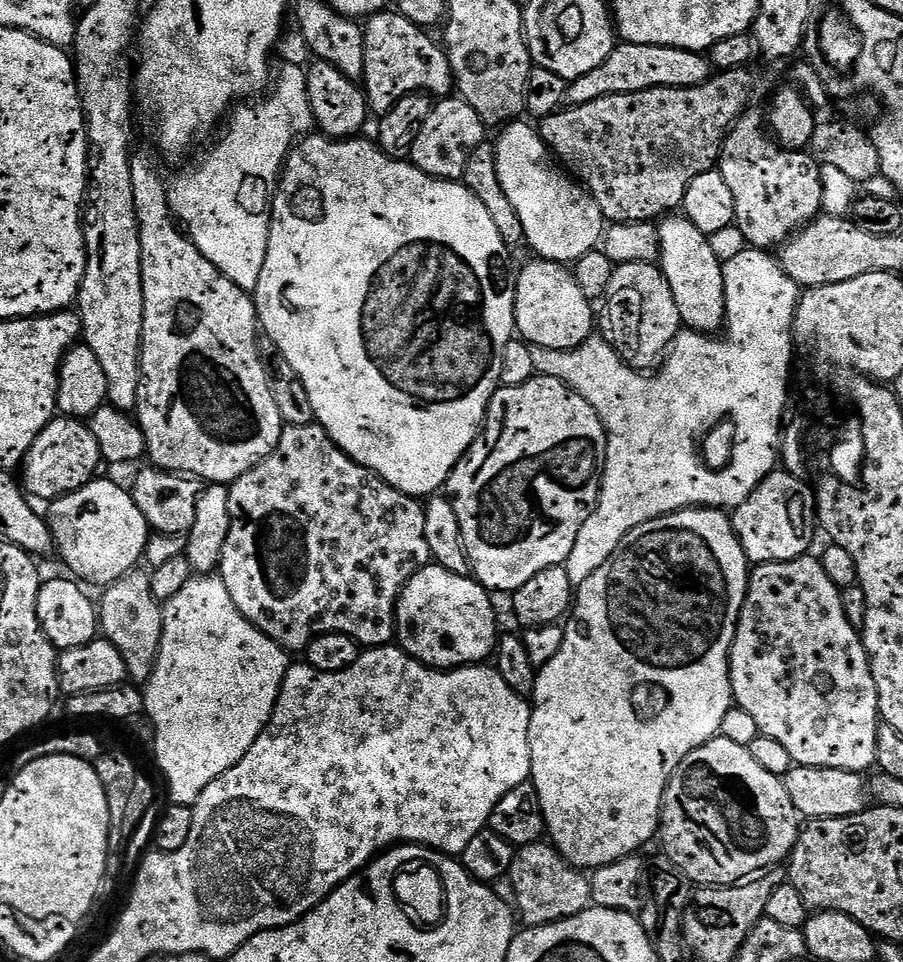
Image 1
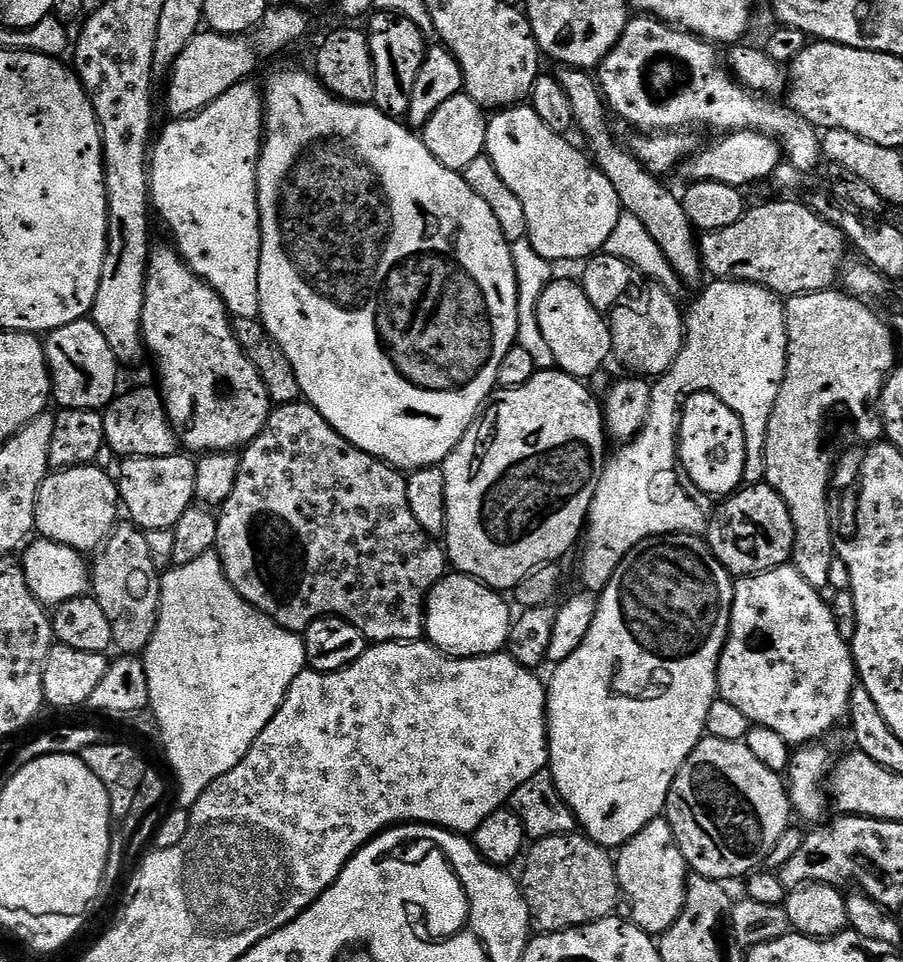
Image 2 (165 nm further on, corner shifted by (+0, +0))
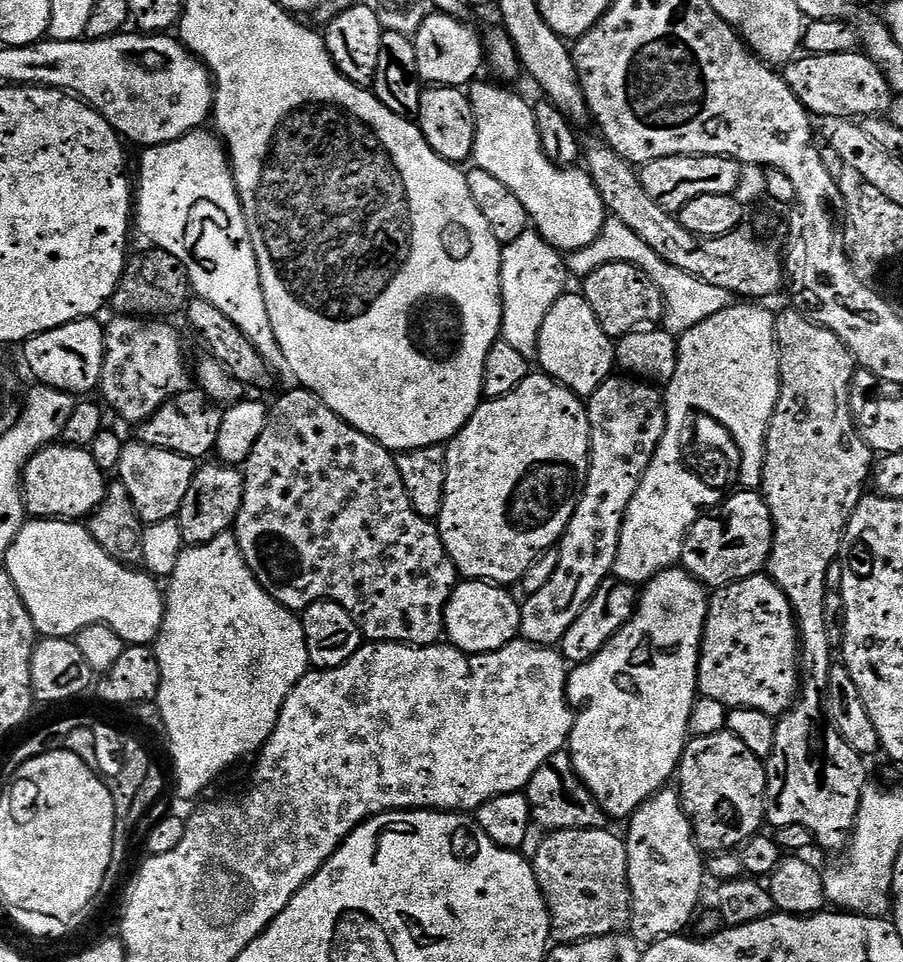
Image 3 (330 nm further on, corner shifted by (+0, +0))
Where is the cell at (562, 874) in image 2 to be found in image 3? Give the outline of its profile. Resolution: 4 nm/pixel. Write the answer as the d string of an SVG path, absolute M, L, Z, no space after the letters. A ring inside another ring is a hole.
M579 828L578 830L562 830L561 832L549 832L545 835L540 845L537 856L530 861L536 881L540 887L540 893L548 907L548 913L552 916L551 939L557 945L579 944L582 940L593 940L599 936L615 936L623 933L632 923L632 891L628 885L628 846L623 839L620 840L608 828Z

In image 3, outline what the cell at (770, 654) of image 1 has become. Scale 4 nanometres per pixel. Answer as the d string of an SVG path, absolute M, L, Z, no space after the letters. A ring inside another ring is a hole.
M757 574L711 593L704 637L700 643L700 696L715 698L729 710L762 710L774 718L779 718L790 711L798 699L802 679L802 672L798 667L799 658L800 632L796 628L796 615L792 613L786 594L772 581L771 576Z

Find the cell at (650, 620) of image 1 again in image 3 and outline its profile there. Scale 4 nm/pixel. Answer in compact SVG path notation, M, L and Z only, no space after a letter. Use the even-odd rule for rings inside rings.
M673 566L667 568L664 572L659 572L653 580L649 580L639 589L636 612L630 618L630 622L626 622L626 626L622 626L622 630L618 630L618 634L614 634L614 638L610 638L610 642L606 642L606 646L602 646L602 650L598 650L598 654L594 654L592 660L588 661L587 664L575 665L569 671L568 702L576 713L572 721L572 733L568 736L566 751L572 757L572 765L578 774L578 778L588 787L590 794L594 794L598 806L602 806L602 810L610 818L616 818L616 816L631 817L632 813L641 808L655 792L660 791L671 781L668 780L671 776L673 779L677 775L680 755L684 752L684 745L689 739L690 710L694 710L694 702L698 699L700 643L704 637L709 599L709 589L700 581L695 580L689 572L685 572L683 567Z

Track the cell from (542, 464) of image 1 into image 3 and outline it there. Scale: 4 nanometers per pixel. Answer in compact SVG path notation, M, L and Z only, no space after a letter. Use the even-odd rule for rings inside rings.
M533 371L510 394L497 400L485 399L476 413L466 422L466 426L457 436L452 437L446 445L446 490L442 510L438 517L440 537L454 562L457 573L464 580L486 580L501 586L515 585L530 570L530 566L546 551L555 549L560 543L560 535L566 530L570 518L576 509L580 491L588 477L588 459L590 458L590 422L585 401L566 385L560 384L543 371Z

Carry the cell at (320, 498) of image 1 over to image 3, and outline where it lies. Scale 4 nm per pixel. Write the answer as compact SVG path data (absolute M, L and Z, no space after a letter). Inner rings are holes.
M303 386L293 387L293 392L280 396L268 410L268 421L262 430L258 442L254 442L254 450L250 450L250 458L242 466L244 473L244 497L242 510L238 510L238 518L234 525L236 541L242 550L242 558L246 558L246 566L254 574L254 578L282 606L290 611L300 614L319 600L338 602L350 618L360 628L365 641L378 644L411 644L418 648L426 648L437 643L436 640L445 635L444 611L448 605L450 594L458 583L458 573L446 546L440 537L439 527L433 521L422 518L414 510L410 498L406 494L406 486L402 482L402 474L398 474L396 456L388 449L372 439L371 436L362 434L354 426L350 426L320 396L315 396Z

